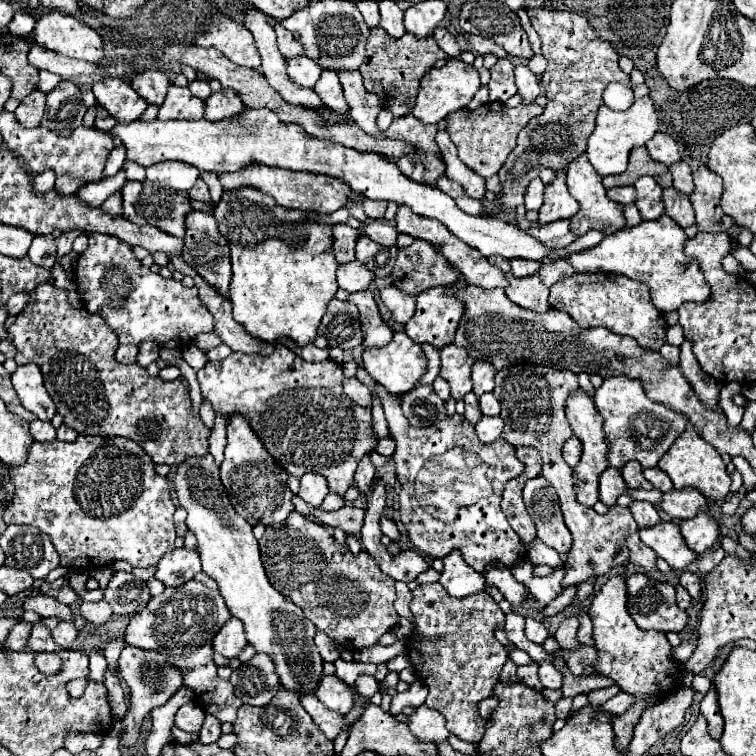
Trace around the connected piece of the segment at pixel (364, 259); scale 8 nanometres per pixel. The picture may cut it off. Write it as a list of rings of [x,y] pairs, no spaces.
[[[360,236],[356,242],[356,260],[372,268],[372,272],[380,278],[388,276],[394,268],[398,248],[396,246],[380,246],[366,236]]]

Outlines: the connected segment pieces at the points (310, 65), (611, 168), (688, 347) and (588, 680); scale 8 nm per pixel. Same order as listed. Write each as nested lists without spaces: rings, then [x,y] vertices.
[[[292,58],[286,62],[286,70],[296,84],[308,88],[312,88],[322,74],[322,68],[312,58]]]
[[[650,96],[636,100],[628,110],[622,110],[622,112],[602,106],[596,118],[596,130],[588,138],[586,156],[600,176],[622,174],[626,170],[630,150],[634,146],[644,146],[656,134],[656,130],[658,130],[658,114]]]
[[[684,340],[680,344],[680,350],[682,350],[682,354],[680,354],[680,368],[682,368],[684,376],[686,376],[686,380],[692,384],[692,388],[700,396],[700,400],[706,402],[706,406],[710,406],[710,408],[716,406],[718,408],[720,386],[716,384],[716,380],[712,380],[712,376],[708,376],[700,368],[700,364],[698,364],[694,352],[692,352],[692,340]]]
[[[566,666],[562,668],[562,678],[564,678],[564,684],[562,684],[562,694],[564,696],[576,696],[576,694],[588,694],[590,690],[594,688],[606,688],[606,686],[612,686],[612,680],[604,678],[604,676],[574,676]]]

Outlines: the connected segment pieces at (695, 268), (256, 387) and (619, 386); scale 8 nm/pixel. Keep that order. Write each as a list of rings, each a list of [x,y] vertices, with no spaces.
[[[664,214],[658,220],[640,222],[634,228],[624,228],[604,236],[598,246],[572,254],[566,260],[574,264],[576,272],[614,272],[644,282],[650,288],[654,306],[660,312],[672,312],[684,302],[704,302],[710,296],[710,286],[704,280],[700,264],[684,254],[686,240],[686,230]]]
[[[276,344],[272,356],[244,356],[232,352],[226,360],[208,362],[198,372],[198,382],[202,386],[202,398],[208,398],[214,410],[222,410],[228,416],[240,410],[248,418],[262,444],[268,446],[268,452],[284,466],[288,474],[300,478],[306,472],[320,472],[326,476],[330,492],[340,496],[344,496],[344,492],[354,486],[354,472],[358,462],[366,454],[372,454],[378,444],[378,438],[372,430],[372,410],[362,408],[344,396],[342,374],[336,374],[334,360],[306,362],[284,344]]]
[[[626,376],[604,378],[604,384],[596,390],[594,404],[604,418],[604,432],[610,440],[608,462],[614,468],[622,468],[628,460],[638,460],[642,466],[656,466],[688,424],[684,416],[650,400],[640,380],[628,380]]]

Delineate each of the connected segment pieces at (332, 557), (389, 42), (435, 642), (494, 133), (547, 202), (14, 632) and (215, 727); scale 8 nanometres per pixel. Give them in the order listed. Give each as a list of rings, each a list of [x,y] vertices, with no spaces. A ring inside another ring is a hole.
[[[290,512],[290,516],[282,526],[266,528],[266,534],[260,538],[260,554],[270,584],[280,594],[298,604],[304,610],[306,618],[318,630],[328,634],[328,638],[332,638],[336,644],[340,644],[346,650],[356,652],[360,648],[374,646],[378,638],[384,632],[392,630],[400,620],[400,616],[394,610],[394,598],[396,598],[394,580],[390,580],[380,570],[378,562],[366,550],[362,550],[360,554],[352,554],[344,544],[336,542],[336,538],[322,524],[316,524],[298,512]]]
[[[376,26],[376,28],[370,28],[370,36],[366,42],[366,58],[358,70],[362,74],[364,88],[368,92],[374,92],[380,98],[382,108],[388,108],[394,114],[394,118],[398,118],[398,116],[406,116],[412,112],[422,76],[430,68],[434,68],[434,64],[440,58],[444,58],[444,52],[440,52],[432,36],[416,38],[414,34],[406,32],[402,38],[396,40],[388,36],[384,28]]]
[[[422,584],[414,592],[410,610],[416,618],[418,634],[406,640],[406,650],[420,682],[430,688],[426,704],[446,718],[446,728],[460,740],[478,744],[484,736],[486,720],[478,714],[478,702],[492,694],[492,684],[508,660],[504,646],[496,640],[494,628],[504,626],[504,612],[488,592],[478,592],[466,600],[452,598],[440,584]]]
[[[488,102],[476,110],[464,108],[458,112],[450,112],[446,116],[446,132],[450,134],[450,140],[456,144],[458,152],[460,152],[460,160],[468,168],[472,168],[476,174],[490,178],[490,176],[498,174],[506,156],[514,150],[518,132],[526,126],[526,122],[530,118],[538,116],[542,110],[544,108],[538,104],[530,104],[530,106],[520,104],[516,108],[510,108],[500,102]]]
[[[558,170],[554,180],[546,184],[544,204],[540,208],[540,224],[550,224],[562,218],[572,218],[578,212],[578,202],[570,196],[566,186],[566,170]]]
[[[20,620],[18,624],[14,624],[8,632],[8,638],[4,642],[6,648],[12,648],[12,650],[24,650],[26,648],[26,642],[30,638],[30,630],[32,630],[32,622],[26,622],[26,620]]]
[[[206,716],[204,720],[204,728],[200,732],[200,742],[204,744],[210,744],[210,742],[216,742],[216,738],[222,736],[222,730],[220,730],[220,722],[212,716]]]

